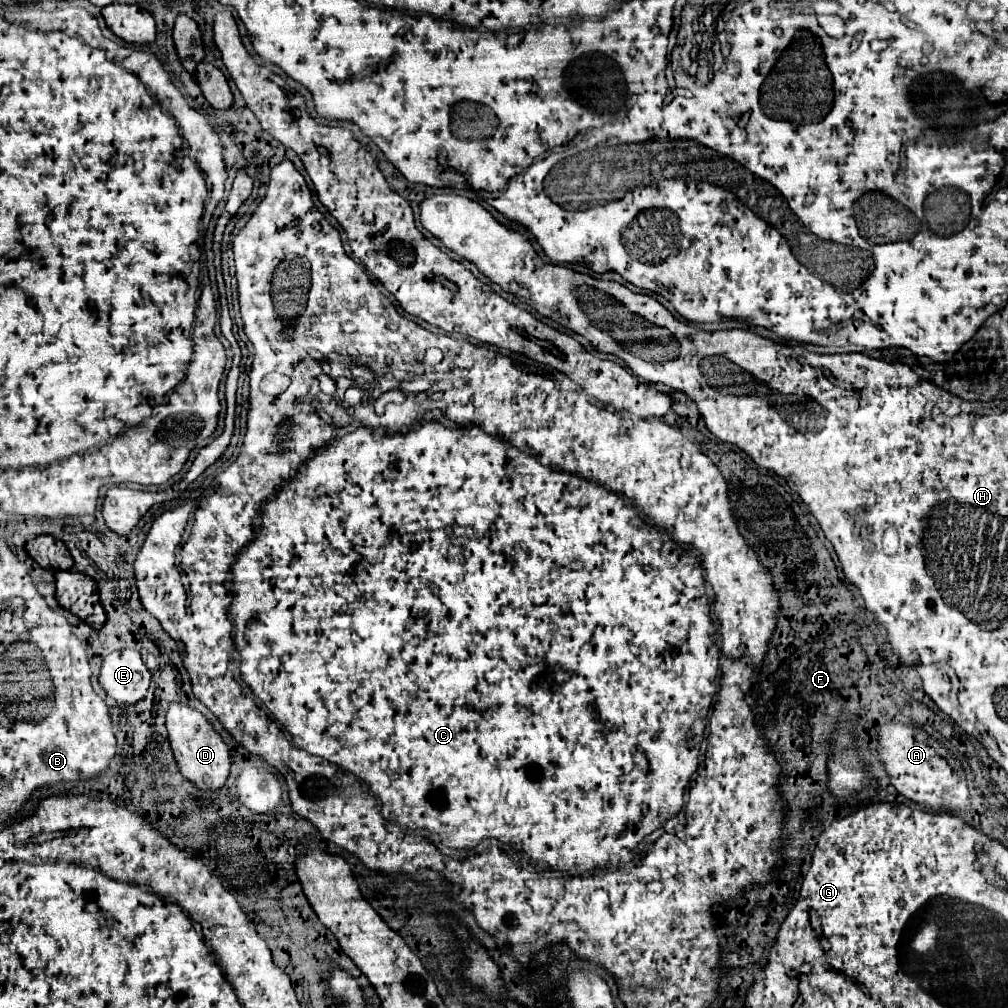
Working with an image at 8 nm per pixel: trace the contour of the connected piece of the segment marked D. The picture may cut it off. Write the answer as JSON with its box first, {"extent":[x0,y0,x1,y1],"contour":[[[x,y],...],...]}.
{"extent":[167,702,229,792],"contour":[[[173,702],[167,710],[167,730],[169,730],[169,742],[175,754],[175,760],[179,764],[181,774],[195,784],[195,788],[203,790],[203,792],[219,792],[225,786],[225,780],[229,776],[229,748],[223,742],[223,738],[219,738],[219,734],[213,730],[213,726],[207,722],[207,718],[181,704],[181,702]]]}

